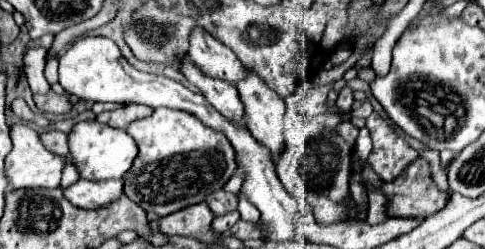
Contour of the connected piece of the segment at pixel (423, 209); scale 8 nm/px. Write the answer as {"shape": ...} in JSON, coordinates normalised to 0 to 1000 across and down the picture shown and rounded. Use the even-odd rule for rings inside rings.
{"shape":[[[858,639],[816,727],[808,735],[788,735],[779,719],[779,703],[771,695],[771,679],[763,671],[751,671],[746,687],[751,703],[751,727],[755,743],[771,743],[779,759],[788,759],[800,791],[804,791],[804,823],[800,823],[800,855],[808,871],[866,871],[866,880],[878,880],[895,855],[903,855],[911,831],[920,831],[920,815],[928,807],[932,791],[932,767],[911,767],[903,759],[903,743],[891,727],[891,695],[887,695],[887,655],[878,639]]]}

